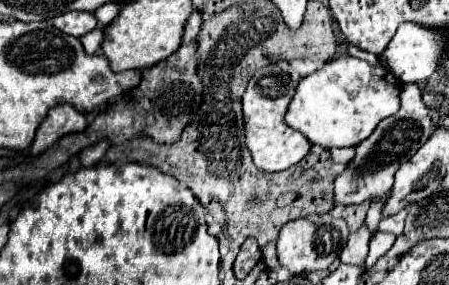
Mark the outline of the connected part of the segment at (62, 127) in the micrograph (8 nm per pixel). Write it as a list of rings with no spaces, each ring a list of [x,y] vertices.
[[[67,104],[57,106],[39,126],[37,136],[31,144],[31,156],[39,156],[47,148],[51,148],[59,138],[73,132],[83,132],[85,128],[87,128],[87,120],[81,112],[77,112],[73,106]]]

